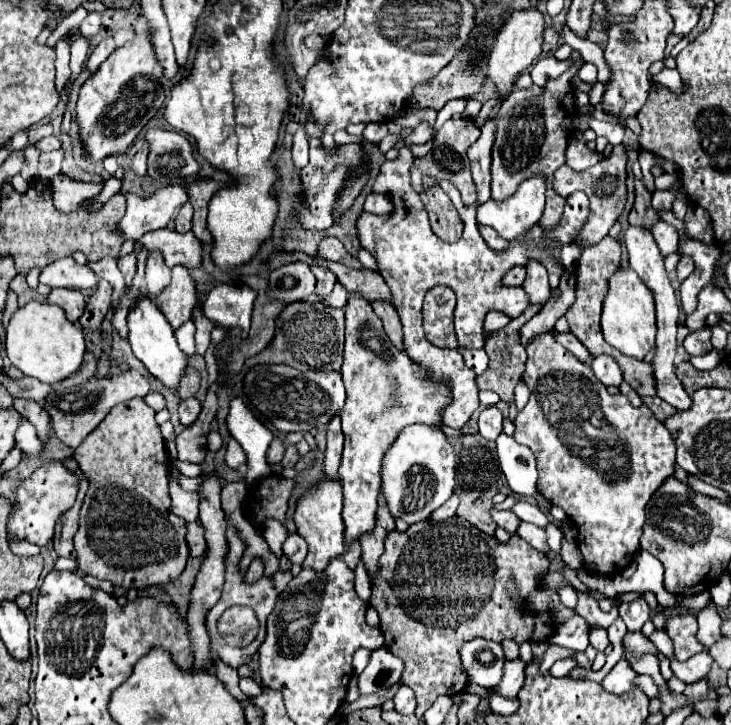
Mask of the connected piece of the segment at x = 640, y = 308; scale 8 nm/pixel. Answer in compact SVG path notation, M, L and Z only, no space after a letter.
M627 267L617 269L611 275L609 291L603 301L603 315L601 315L601 329L605 335L605 341L619 349L623 355L643 359L655 345L657 325L655 325L655 299L653 291L639 279L639 275Z

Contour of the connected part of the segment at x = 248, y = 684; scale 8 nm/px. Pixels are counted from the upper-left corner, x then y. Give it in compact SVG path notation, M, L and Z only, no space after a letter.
M241 678L239 681L241 691L248 697L256 697L262 693L262 687L252 678Z

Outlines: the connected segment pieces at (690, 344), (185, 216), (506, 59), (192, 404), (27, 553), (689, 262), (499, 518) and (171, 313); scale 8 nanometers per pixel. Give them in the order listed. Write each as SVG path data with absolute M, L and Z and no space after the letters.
M705 327L701 331L693 331L685 337L683 341L683 347L689 355L705 355L709 353L713 347L711 347L711 329Z
M185 203L175 217L175 231L191 231L191 217L193 217L193 207L191 203Z
M527 7L527 9L515 9L507 23L503 25L501 33L497 35L497 41L495 41L495 47L489 55L489 61L487 61L487 73L489 73L489 79L493 83L497 83L501 95L499 95L499 102L497 107L493 108L487 120L492 119L499 111L503 97L509 93L509 89L513 87L515 83L515 77L527 69L543 51L541 51L541 43L543 43L543 29L545 29L545 15L535 7Z
M185 399L179 403L179 419L185 427L189 427L201 411L201 403L197 399Z
M13 541L9 543L11 545L11 551L15 555L23 555L23 557L31 557L31 555L39 555L39 547L33 545L33 543L27 543L27 541Z
M688 256L681 257L676 269L678 281L682 283L694 271L694 261Z
M493 509L491 511L491 517L493 517L493 521L499 525L499 527L503 527L503 529L507 529L509 533L517 533L517 527L519 527L519 523L521 523L521 519L509 509L509 511L497 511L497 509Z
M175 265L171 285L153 301L165 313L173 329L179 329L187 319L191 319L191 311L197 303L197 289L193 277L189 275L189 269Z

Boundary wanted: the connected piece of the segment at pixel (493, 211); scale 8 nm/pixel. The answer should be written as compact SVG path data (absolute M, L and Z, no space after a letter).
M531 175L505 201L489 199L477 209L479 225L493 227L503 239L513 241L523 231L539 223L545 205L547 175Z

